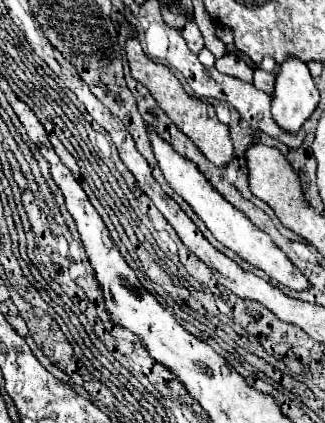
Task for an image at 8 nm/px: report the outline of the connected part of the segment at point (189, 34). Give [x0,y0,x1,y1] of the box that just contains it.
[183,22,203,54]

